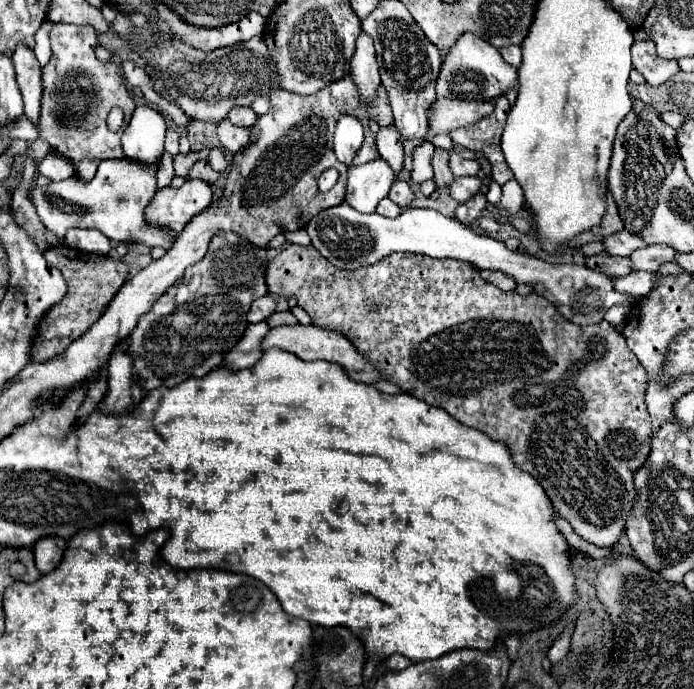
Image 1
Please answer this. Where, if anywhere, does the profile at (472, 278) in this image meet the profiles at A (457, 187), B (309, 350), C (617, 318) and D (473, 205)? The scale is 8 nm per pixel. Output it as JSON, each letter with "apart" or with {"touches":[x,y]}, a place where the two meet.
{"A":"apart","B":{"touches":[353,347]},"C":{"touches":[610,323]},"D":"apart"}

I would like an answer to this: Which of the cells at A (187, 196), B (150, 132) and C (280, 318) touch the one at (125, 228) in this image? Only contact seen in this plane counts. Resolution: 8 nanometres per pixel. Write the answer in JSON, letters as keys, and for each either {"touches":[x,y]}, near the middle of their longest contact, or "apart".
{"A":{"touches":[156,225]},"B":{"touches":[140,161]},"C":"apart"}

